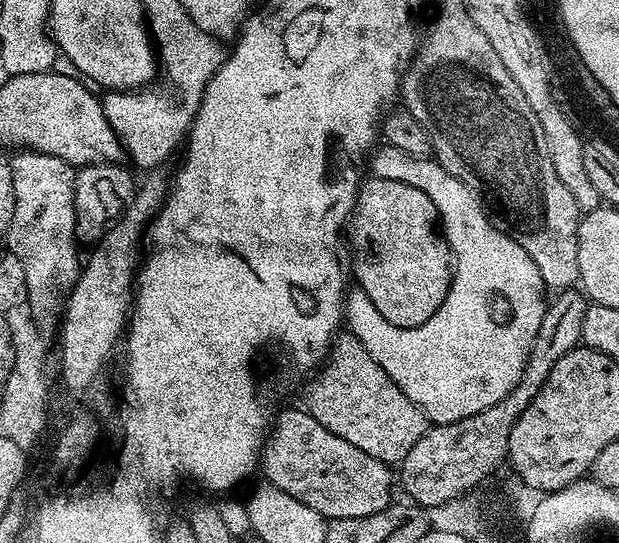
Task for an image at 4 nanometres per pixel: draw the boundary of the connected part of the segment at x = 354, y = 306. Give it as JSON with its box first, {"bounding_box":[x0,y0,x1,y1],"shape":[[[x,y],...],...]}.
{"bounding_box":[344,144,547,426],"shape":[[[385,144],[372,155],[371,166],[372,162],[372,177],[414,185],[434,201],[440,214],[440,229],[452,250],[452,282],[446,299],[435,314],[426,323],[406,330],[389,324],[372,306],[367,292],[360,288],[350,289],[345,295],[344,325],[348,333],[354,334],[359,344],[371,352],[371,360],[375,360],[375,364],[379,364],[379,368],[383,368],[383,372],[387,372],[387,376],[395,380],[395,384],[399,384],[405,395],[425,413],[430,423],[442,426],[467,420],[467,416],[475,416],[483,412],[483,408],[499,404],[499,400],[519,384],[535,336],[539,336],[539,324],[543,324],[547,305],[545,281],[539,276],[539,268],[535,268],[535,260],[531,260],[521,245],[497,225],[473,190],[467,188],[463,180],[451,176],[451,172],[432,157],[407,156],[407,152]]]}

